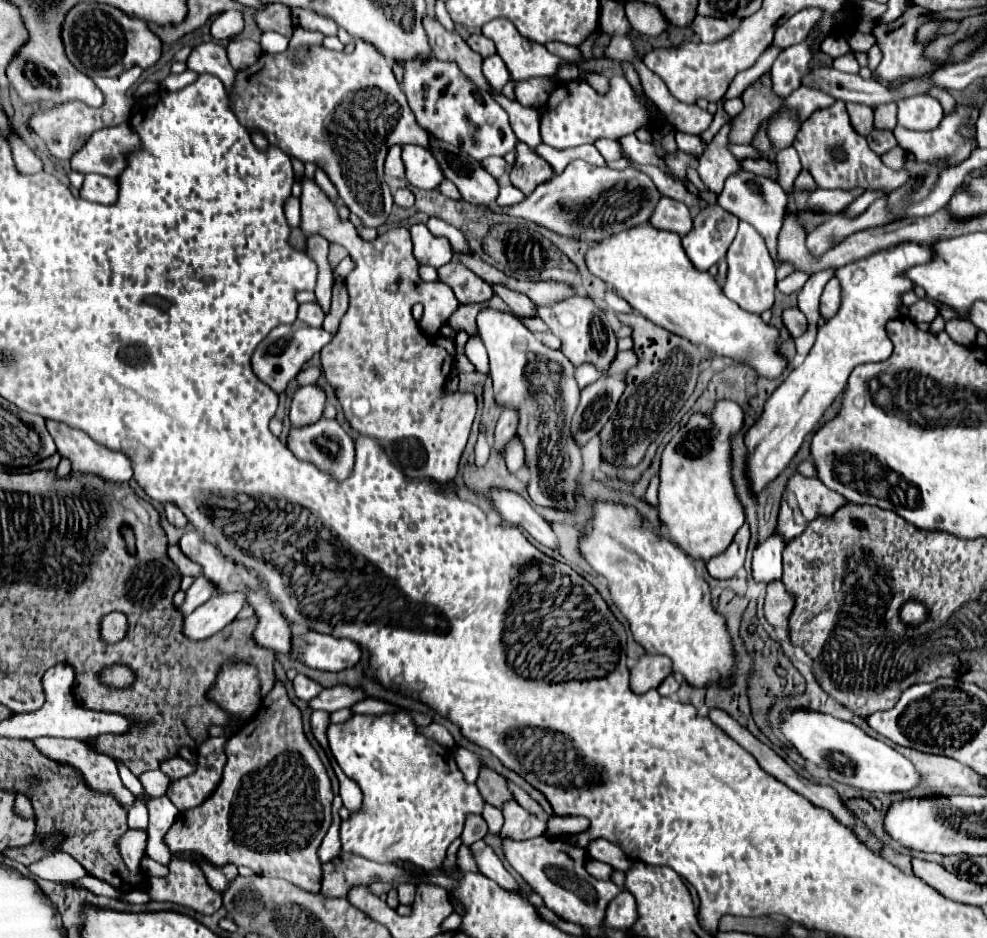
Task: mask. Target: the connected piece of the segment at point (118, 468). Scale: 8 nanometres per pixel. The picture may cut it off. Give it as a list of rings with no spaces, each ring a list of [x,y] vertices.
[[[47,420],[47,428],[49,428],[49,434],[53,436],[53,440],[57,444],[57,452],[61,454],[61,458],[67,458],[71,462],[73,472],[95,474],[95,476],[103,478],[105,482],[111,482],[111,484],[123,484],[123,482],[131,480],[133,468],[131,468],[131,462],[127,460],[125,454],[109,450],[109,448],[97,444],[93,438],[89,438],[89,434],[75,430],[75,428],[69,428],[67,424],[61,424],[55,420]]]

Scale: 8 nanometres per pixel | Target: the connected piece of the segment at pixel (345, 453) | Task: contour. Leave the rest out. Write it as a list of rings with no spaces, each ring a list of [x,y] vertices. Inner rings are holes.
[[[321,418],[317,424],[303,426],[303,428],[291,428],[287,438],[287,448],[301,460],[307,460],[321,468],[323,472],[329,472],[337,480],[345,480],[355,464],[355,446],[351,436],[343,430],[343,426],[337,420]]]

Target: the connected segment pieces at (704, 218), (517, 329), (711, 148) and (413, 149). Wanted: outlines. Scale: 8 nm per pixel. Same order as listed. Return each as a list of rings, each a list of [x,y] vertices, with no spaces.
[[[719,204],[701,210],[693,218],[693,232],[683,238],[683,250],[697,270],[709,270],[727,254],[735,232],[737,216],[725,212]]]
[[[485,310],[477,318],[477,326],[479,326],[479,336],[489,354],[495,402],[501,408],[513,408],[519,414],[519,424],[517,424],[515,436],[521,440],[521,444],[525,448],[525,466],[531,470],[531,478],[527,482],[529,498],[533,500],[533,504],[549,508],[549,504],[557,504],[557,500],[561,500],[561,496],[553,496],[553,492],[549,492],[547,488],[541,488],[541,480],[537,480],[537,452],[541,450],[541,412],[537,412],[537,400],[533,400],[533,392],[529,392],[529,376],[531,376],[531,370],[541,368],[541,364],[547,364],[547,362],[561,364],[561,368],[563,368],[561,380],[565,380],[565,422],[569,424],[569,420],[573,418],[573,414],[579,406],[579,388],[577,388],[577,382],[573,380],[573,366],[559,350],[545,346],[515,316]]]
[[[723,126],[717,132],[717,136],[713,138],[713,142],[705,148],[705,152],[697,160],[699,162],[699,166],[697,166],[699,178],[713,194],[721,194],[725,180],[743,170],[741,160],[737,160],[733,156],[733,152],[729,150],[729,142],[727,142],[729,128],[731,126]]]
[[[405,144],[401,148],[405,178],[417,188],[437,188],[443,180],[443,172],[437,168],[437,160],[433,160],[431,152],[415,144]]]

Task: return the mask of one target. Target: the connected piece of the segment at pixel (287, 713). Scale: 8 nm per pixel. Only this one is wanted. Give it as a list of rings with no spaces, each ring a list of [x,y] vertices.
[[[277,682],[273,686],[273,690],[269,692],[269,696],[261,702],[261,708],[251,716],[251,720],[245,720],[241,724],[241,728],[235,730],[235,734],[227,740],[225,744],[225,754],[227,754],[227,766],[223,770],[223,778],[219,782],[219,786],[215,788],[215,792],[205,800],[205,804],[193,808],[193,810],[185,810],[177,816],[177,820],[173,822],[173,826],[169,828],[169,832],[165,834],[165,844],[169,846],[171,852],[191,852],[195,856],[201,856],[205,858],[207,862],[211,862],[213,866],[225,866],[225,864],[235,864],[235,866],[247,866],[251,868],[255,874],[259,876],[269,876],[269,878],[283,878],[283,880],[289,880],[293,884],[297,884],[299,888],[307,890],[307,892],[319,892],[321,890],[321,878],[323,878],[323,870],[321,870],[321,860],[317,856],[317,850],[333,822],[333,816],[331,816],[331,802],[333,802],[333,790],[331,790],[331,782],[329,782],[329,776],[325,772],[325,766],[321,764],[317,752],[311,748],[309,740],[305,738],[303,734],[303,722],[301,722],[301,712],[297,706],[291,704],[289,696],[287,696],[287,690],[283,688],[281,682]]]

